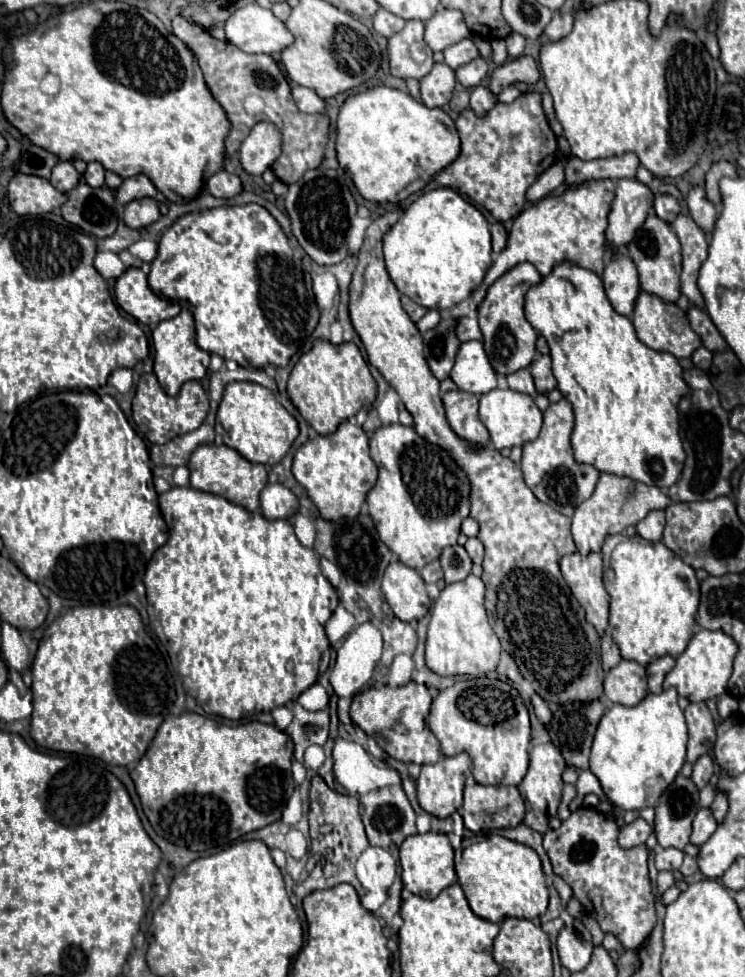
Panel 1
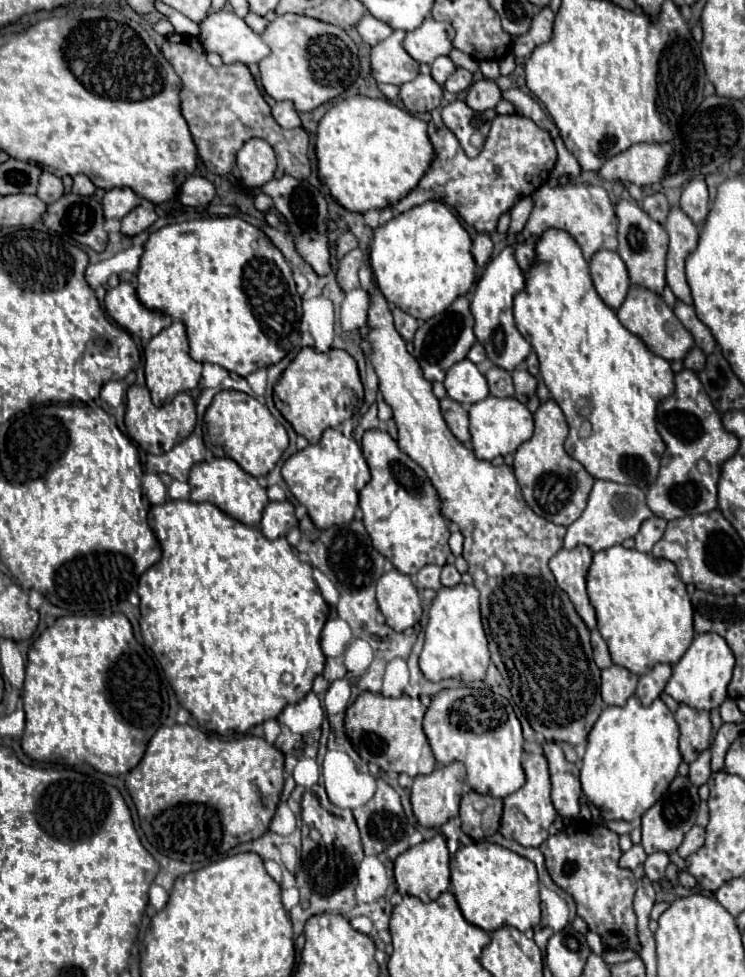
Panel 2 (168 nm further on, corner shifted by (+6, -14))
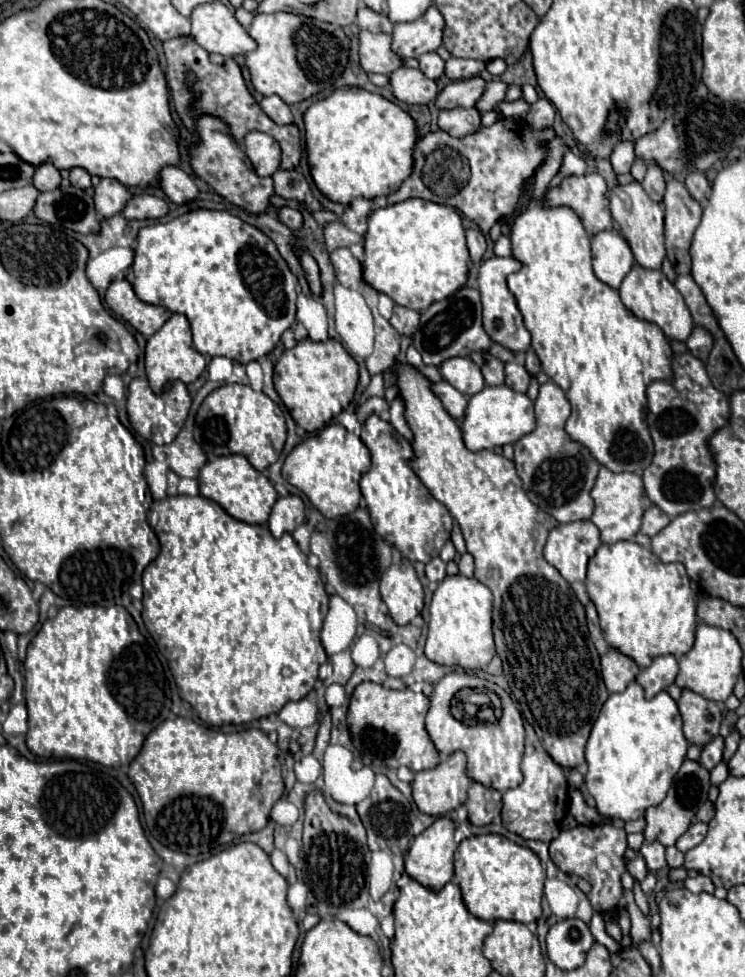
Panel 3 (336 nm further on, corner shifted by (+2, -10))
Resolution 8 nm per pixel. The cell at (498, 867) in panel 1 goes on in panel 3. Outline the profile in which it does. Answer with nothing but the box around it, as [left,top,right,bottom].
[454,835,546,923]

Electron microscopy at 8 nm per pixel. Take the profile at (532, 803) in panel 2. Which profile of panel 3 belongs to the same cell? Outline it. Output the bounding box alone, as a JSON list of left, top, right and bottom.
[502,721,568,843]

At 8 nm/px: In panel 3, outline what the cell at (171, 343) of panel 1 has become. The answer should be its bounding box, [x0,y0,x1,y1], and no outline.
[146,313,206,395]

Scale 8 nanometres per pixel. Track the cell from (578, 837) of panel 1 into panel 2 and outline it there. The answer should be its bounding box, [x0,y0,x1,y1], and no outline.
[540,821,642,953]

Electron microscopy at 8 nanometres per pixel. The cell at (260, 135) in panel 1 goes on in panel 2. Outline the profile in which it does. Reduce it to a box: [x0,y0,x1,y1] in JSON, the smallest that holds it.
[236,139,276,189]

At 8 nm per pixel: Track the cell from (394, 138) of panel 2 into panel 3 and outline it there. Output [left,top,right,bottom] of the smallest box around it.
[304,87,416,205]

